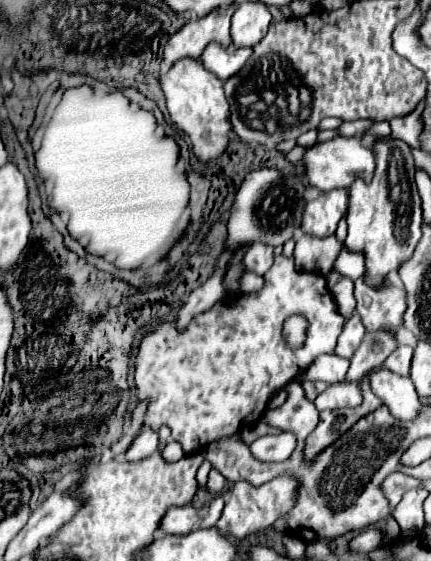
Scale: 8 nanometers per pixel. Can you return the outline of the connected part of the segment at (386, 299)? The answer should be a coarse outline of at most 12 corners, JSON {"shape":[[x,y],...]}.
{"shape":[[354,281],[356,311],[366,331],[398,333],[406,293]]}

